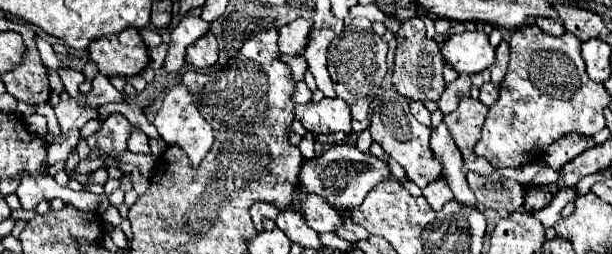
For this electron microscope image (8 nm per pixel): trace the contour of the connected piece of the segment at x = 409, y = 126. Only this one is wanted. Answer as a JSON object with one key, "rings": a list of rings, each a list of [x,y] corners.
{"rings":[[[386,90],[382,94],[380,100],[376,100],[372,104],[372,124],[370,124],[370,136],[376,144],[382,146],[382,150],[394,158],[404,170],[408,180],[412,180],[416,186],[426,188],[428,182],[434,182],[438,178],[444,178],[444,168],[438,162],[438,158],[434,158],[434,152],[430,148],[430,134],[432,130],[424,124],[420,124],[408,108],[408,98],[400,96],[396,90]]]}

